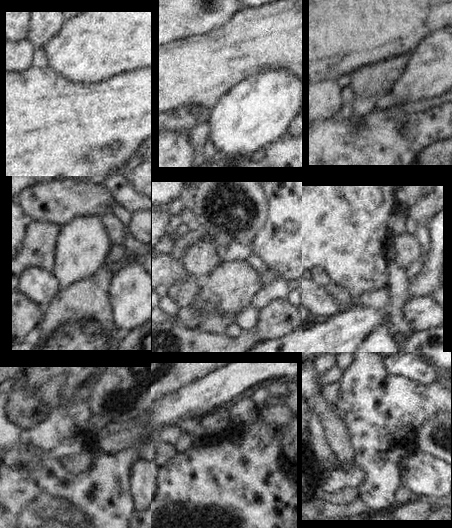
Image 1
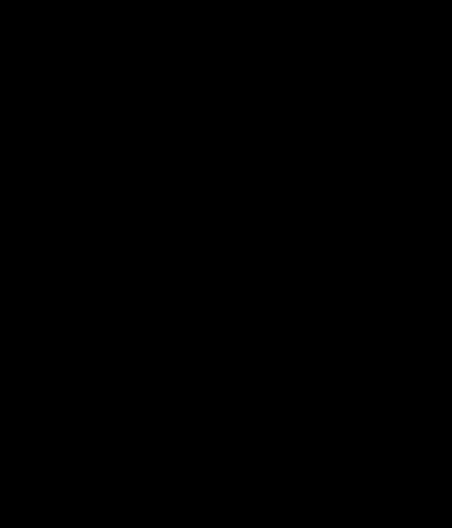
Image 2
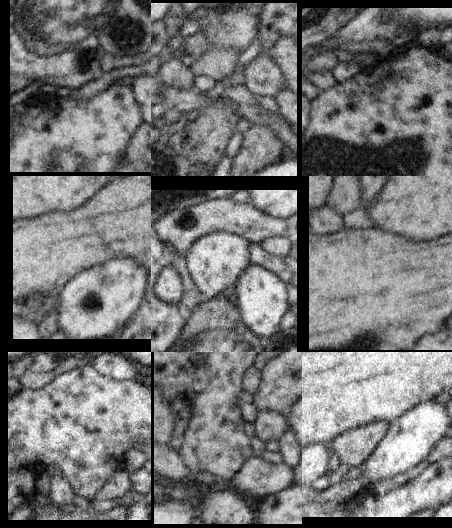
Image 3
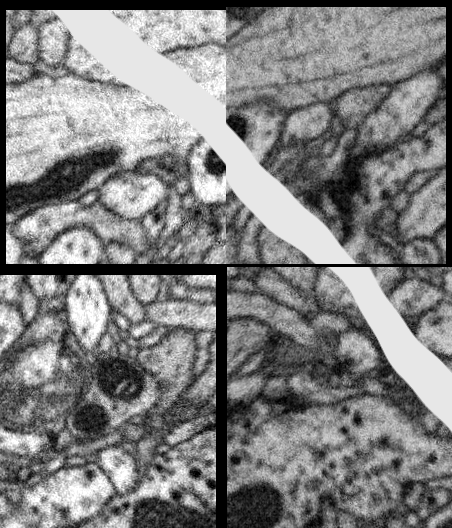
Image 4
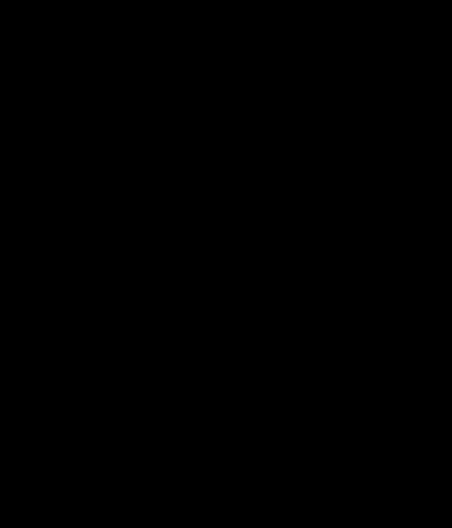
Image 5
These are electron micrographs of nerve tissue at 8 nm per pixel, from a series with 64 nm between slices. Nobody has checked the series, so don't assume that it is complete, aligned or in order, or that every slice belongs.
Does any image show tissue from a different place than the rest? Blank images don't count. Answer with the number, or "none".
none

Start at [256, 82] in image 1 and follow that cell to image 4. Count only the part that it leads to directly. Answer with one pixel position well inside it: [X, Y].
[219, 170]

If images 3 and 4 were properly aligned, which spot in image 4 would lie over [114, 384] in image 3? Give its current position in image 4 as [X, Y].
[394, 409]

